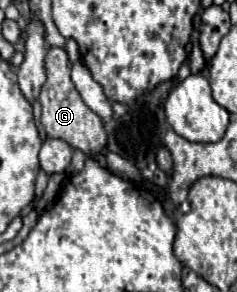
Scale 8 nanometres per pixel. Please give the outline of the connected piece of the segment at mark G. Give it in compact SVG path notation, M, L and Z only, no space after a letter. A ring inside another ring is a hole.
M52 47L46 57L46 75L48 81L42 85L40 91L40 103L42 103L42 127L48 137L62 139L70 143L74 149L80 149L84 155L98 153L106 147L106 129L104 121L82 101L80 93L76 91L72 79L70 79L70 61L64 49Z

